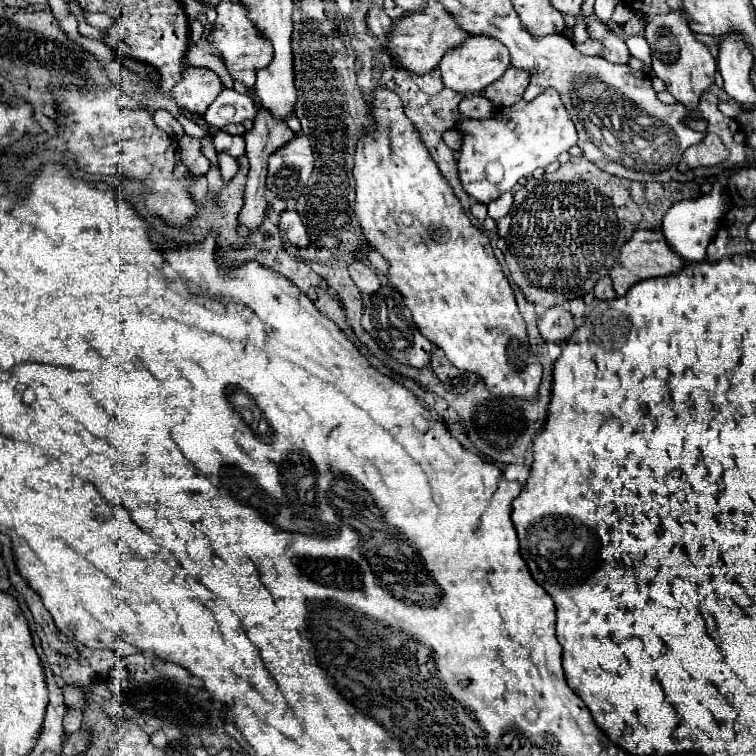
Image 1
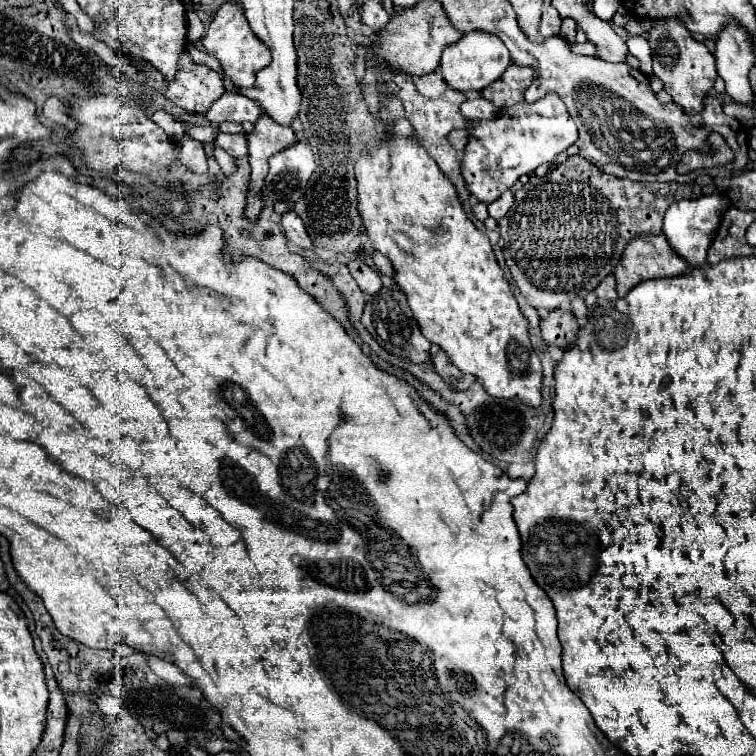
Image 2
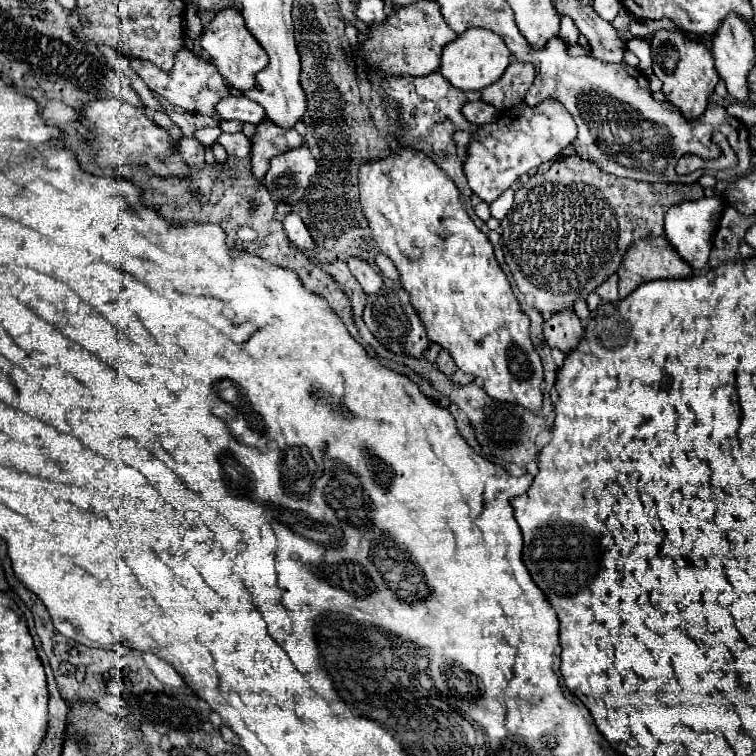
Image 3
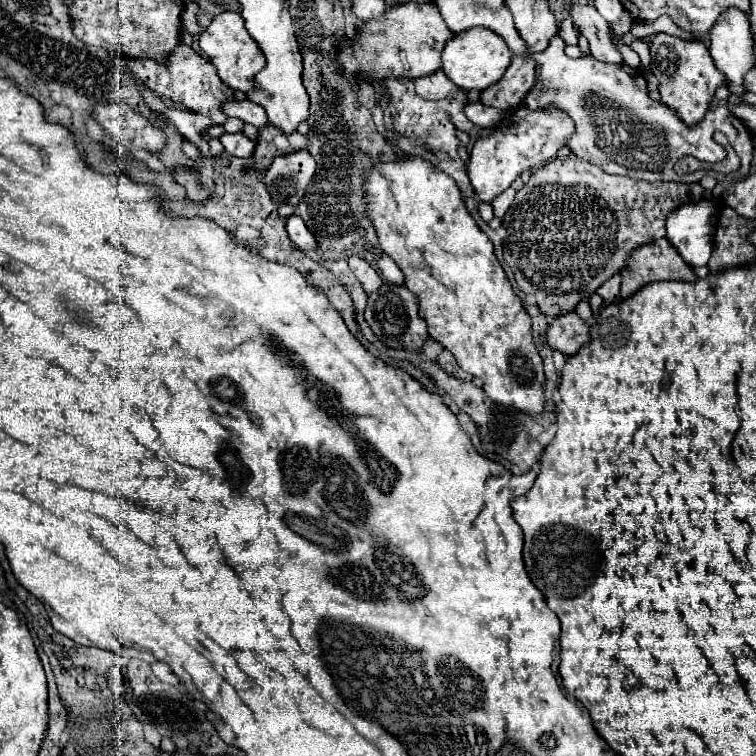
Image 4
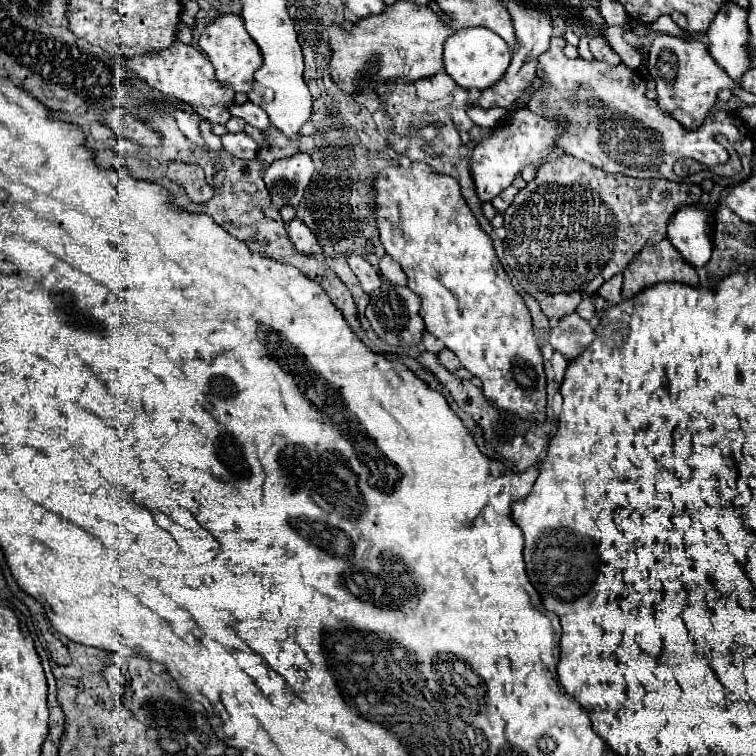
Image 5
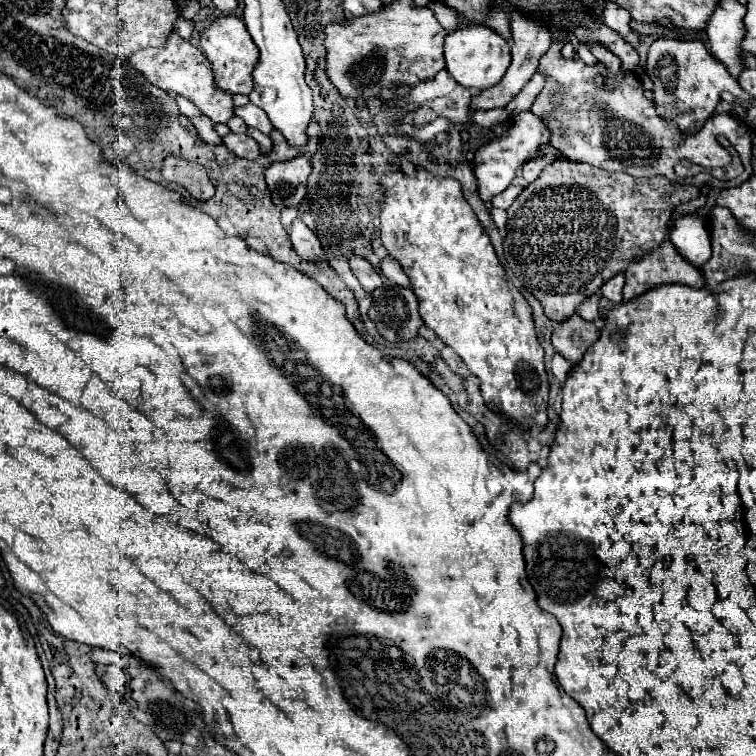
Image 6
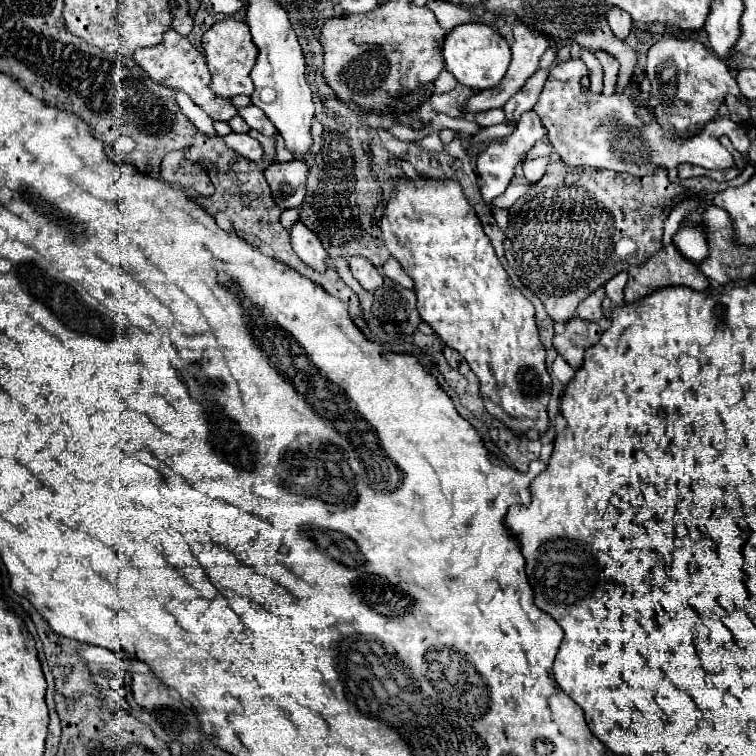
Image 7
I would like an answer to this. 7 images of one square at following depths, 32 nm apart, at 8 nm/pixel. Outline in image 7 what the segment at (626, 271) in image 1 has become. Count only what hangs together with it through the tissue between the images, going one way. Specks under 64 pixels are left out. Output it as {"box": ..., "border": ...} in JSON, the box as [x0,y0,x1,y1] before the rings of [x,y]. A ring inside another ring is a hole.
{"box":[624,244,710,304],"border":[[[674,244],[664,246],[658,254],[654,254],[650,260],[646,260],[642,266],[628,268],[628,284],[624,288],[624,300],[628,304],[632,304],[640,298],[646,298],[646,294],[652,294],[652,292],[656,292],[660,288],[668,288],[668,286],[688,286],[698,292],[710,288],[708,278],[698,270],[698,266],[694,262],[684,258]]]}

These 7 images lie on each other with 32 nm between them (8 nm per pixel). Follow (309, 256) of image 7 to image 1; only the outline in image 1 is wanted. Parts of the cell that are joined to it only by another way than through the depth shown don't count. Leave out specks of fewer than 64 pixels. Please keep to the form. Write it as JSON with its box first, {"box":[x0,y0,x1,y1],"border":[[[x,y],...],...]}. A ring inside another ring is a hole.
{"box":[280,210,310,248],"border":[[[284,210],[280,214],[280,228],[282,228],[286,240],[290,240],[294,246],[298,246],[298,248],[310,246],[310,238],[308,238],[306,228],[296,210]]]}

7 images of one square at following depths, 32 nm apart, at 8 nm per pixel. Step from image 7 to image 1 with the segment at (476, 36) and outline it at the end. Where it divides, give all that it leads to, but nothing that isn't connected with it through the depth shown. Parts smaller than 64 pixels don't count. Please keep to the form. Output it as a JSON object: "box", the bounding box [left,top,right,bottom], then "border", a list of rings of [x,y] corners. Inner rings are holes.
{"box":[438,34,510,94],"border":[[[470,34],[470,38],[462,42],[462,46],[456,46],[454,50],[448,50],[444,54],[438,68],[442,72],[442,82],[446,88],[460,94],[468,94],[468,92],[478,94],[486,86],[496,82],[506,72],[508,66],[510,66],[510,56],[506,46],[502,46],[502,42],[498,42],[496,38],[482,38],[478,34]]]}

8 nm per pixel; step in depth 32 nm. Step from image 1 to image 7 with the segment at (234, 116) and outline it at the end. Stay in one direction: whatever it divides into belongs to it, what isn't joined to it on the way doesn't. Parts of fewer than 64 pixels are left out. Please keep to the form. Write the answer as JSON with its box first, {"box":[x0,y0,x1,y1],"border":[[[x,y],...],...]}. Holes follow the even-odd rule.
{"box":[238,106,278,138],"border":[[[248,106],[248,108],[240,108],[238,114],[246,120],[246,124],[258,132],[262,132],[268,138],[274,138],[278,134],[278,130],[274,130],[274,124],[262,114],[262,110],[258,110],[256,106]]]}

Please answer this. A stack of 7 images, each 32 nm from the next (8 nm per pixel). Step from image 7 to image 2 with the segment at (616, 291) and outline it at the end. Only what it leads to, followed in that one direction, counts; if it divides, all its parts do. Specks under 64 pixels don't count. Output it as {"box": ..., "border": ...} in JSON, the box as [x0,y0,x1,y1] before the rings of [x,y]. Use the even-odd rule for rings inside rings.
{"box":[594,274,618,300],"border":[[[612,274],[606,276],[606,278],[598,284],[598,288],[596,288],[594,292],[596,292],[596,296],[598,296],[600,300],[616,300],[618,294],[616,294],[616,280],[614,280],[614,276],[612,276]]]}

